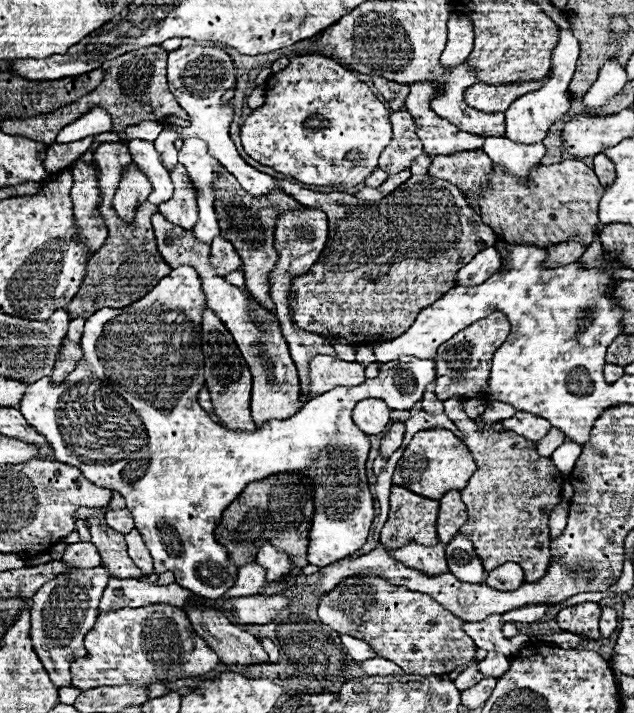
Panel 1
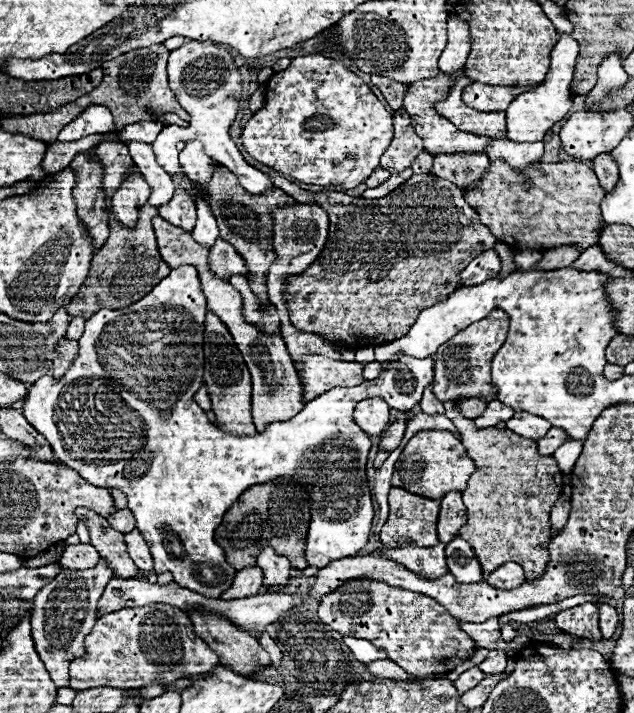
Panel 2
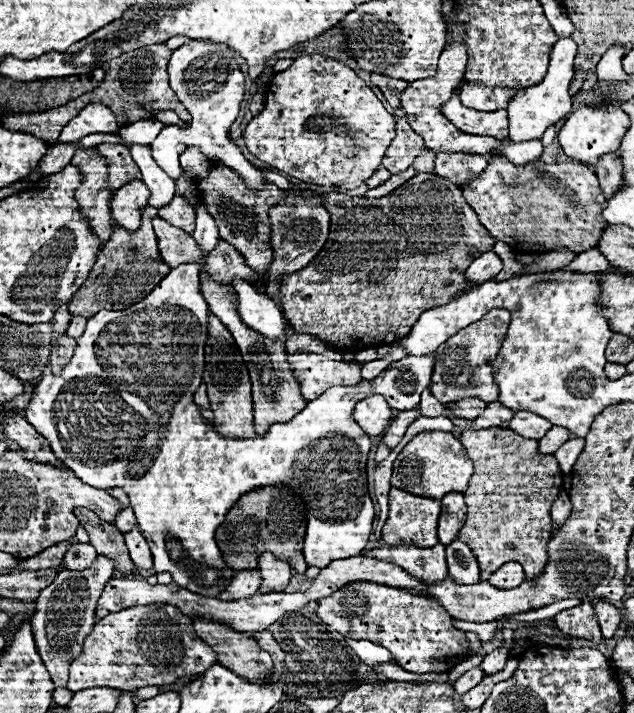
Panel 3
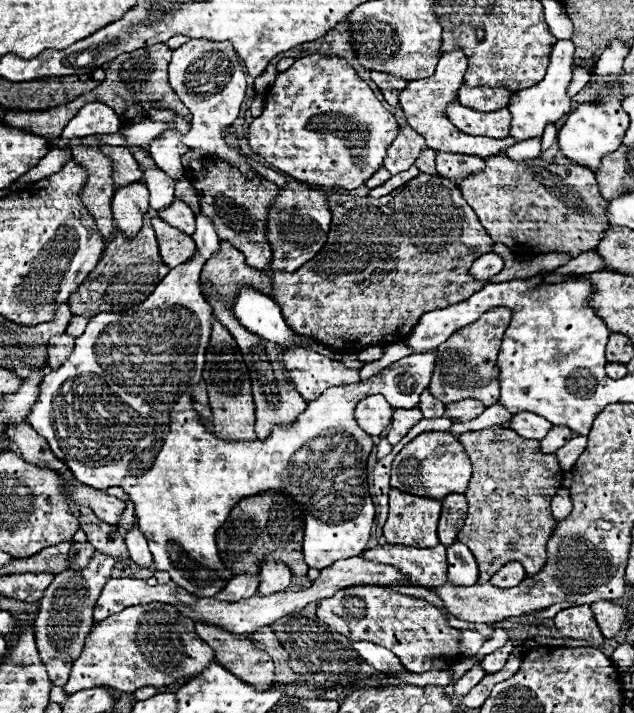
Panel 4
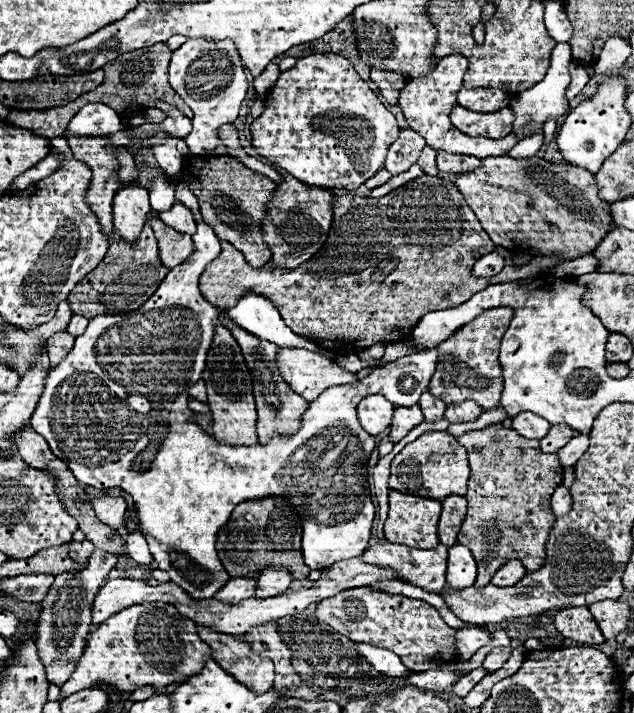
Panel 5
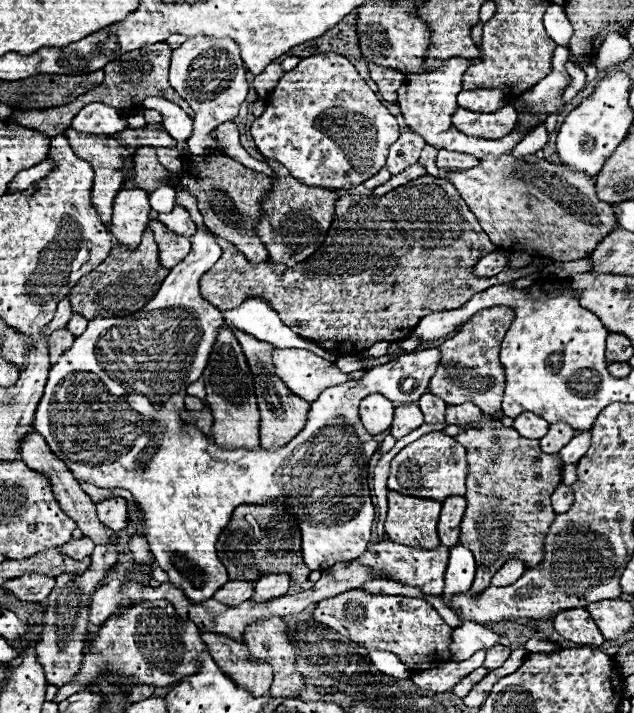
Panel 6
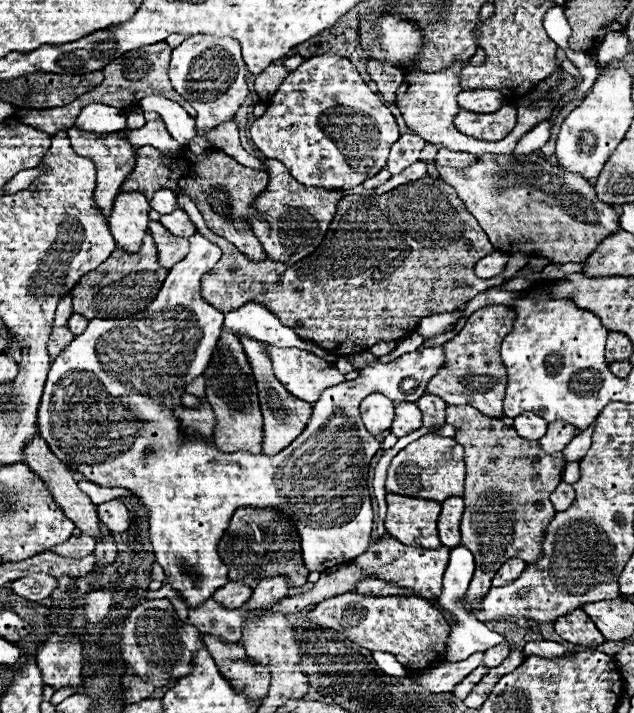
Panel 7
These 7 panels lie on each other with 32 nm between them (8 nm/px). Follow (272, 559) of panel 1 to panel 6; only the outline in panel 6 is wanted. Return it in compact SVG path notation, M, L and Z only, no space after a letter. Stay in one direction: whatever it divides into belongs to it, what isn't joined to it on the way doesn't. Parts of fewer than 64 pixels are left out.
M266 574L256 582L252 602L268 602L272 598L280 598L288 592L290 580L288 574Z

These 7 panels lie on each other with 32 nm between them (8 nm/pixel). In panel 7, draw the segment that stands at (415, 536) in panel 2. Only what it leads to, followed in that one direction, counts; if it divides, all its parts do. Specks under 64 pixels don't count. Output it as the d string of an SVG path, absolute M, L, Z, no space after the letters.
M388 494L386 530L390 536L404 544L420 548L440 548L436 530L440 504L422 498L408 498L400 494Z

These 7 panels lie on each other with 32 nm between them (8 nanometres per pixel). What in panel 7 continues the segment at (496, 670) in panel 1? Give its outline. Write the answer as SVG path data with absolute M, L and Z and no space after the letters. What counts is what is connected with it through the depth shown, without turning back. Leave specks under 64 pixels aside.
M502 642L502 644L494 646L494 648L488 648L484 652L484 666L488 666L488 668L500 666L500 662L504 658L508 658L508 654L510 654L510 644L508 642Z

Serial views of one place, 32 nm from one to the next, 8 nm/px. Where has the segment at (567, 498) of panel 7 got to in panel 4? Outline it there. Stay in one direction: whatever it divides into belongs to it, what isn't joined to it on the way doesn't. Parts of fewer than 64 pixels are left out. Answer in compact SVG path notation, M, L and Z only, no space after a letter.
M562 486L562 488L556 492L556 496L552 498L552 514L554 514L556 520L560 520L560 518L566 518L566 516L570 514L570 510L572 510L570 492L568 492L568 488Z

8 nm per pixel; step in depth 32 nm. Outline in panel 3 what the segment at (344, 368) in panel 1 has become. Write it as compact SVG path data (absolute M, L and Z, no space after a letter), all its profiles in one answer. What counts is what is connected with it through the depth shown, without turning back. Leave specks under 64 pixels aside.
M314 352L288 354L288 364L304 400L318 398L332 386L352 386L362 380L360 366L328 360L326 356Z

